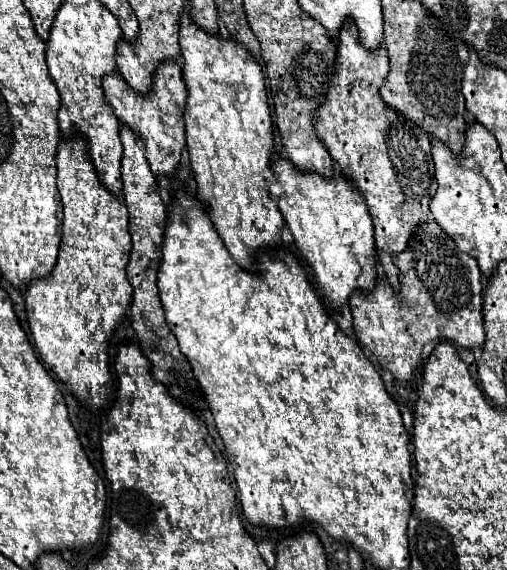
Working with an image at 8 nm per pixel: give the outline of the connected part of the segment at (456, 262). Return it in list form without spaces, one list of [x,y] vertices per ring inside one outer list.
[[[434,218],[416,230],[408,248],[394,256],[394,264],[400,268],[400,294],[390,288],[378,266],[378,284],[374,292],[352,294],[350,308],[358,344],[378,360],[380,368],[390,370],[392,376],[406,386],[414,378],[428,342],[450,342],[466,350],[484,346],[482,274],[478,262],[460,252]]]

